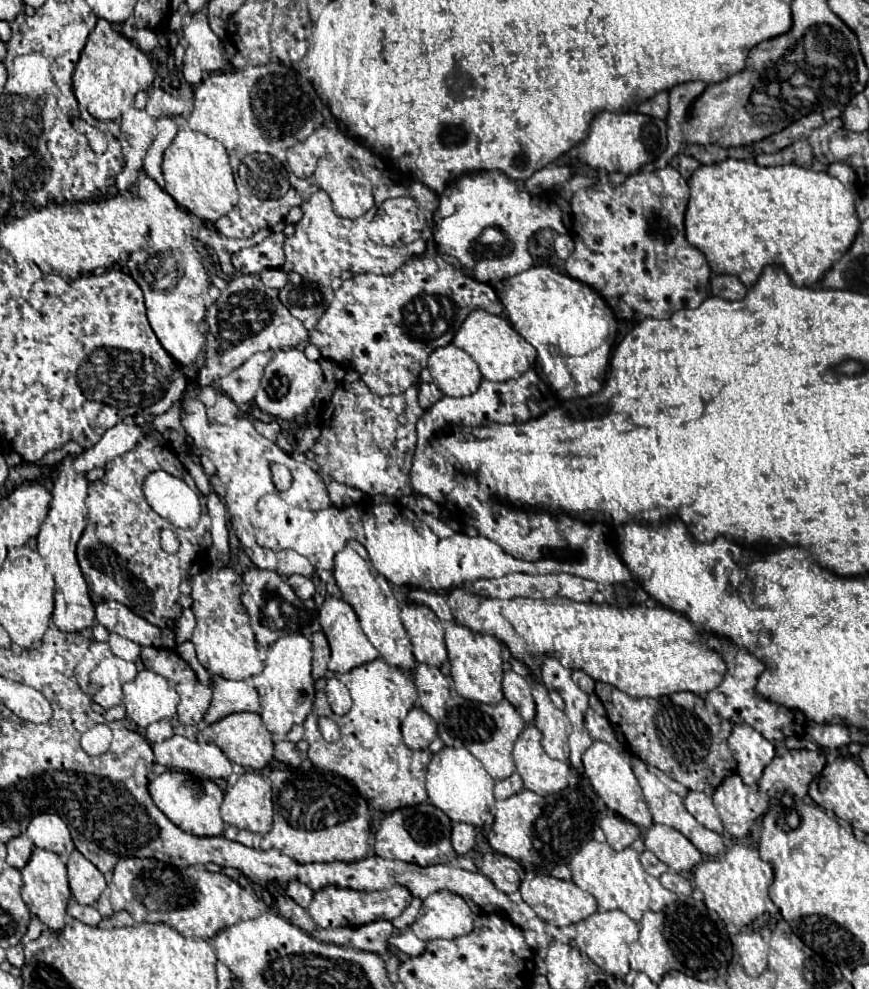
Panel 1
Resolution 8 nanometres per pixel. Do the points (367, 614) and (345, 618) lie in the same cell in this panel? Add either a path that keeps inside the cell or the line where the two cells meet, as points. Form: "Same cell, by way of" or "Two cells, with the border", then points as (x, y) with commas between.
Two cells, with the border (340, 596), (355, 611), (365, 637), (377, 648), (380, 656)

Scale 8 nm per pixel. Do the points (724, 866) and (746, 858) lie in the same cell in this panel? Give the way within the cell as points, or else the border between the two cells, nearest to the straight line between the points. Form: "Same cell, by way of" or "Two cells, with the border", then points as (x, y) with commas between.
Same cell, by way of (731, 876), (736, 869)

